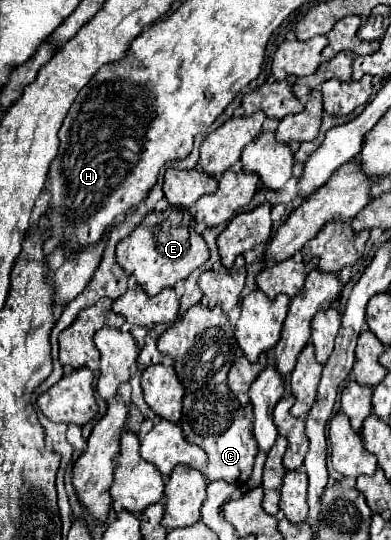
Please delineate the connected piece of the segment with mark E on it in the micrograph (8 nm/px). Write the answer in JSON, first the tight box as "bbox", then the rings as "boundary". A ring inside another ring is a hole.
{"bbox":[116,207,210,297],"boundary":[[[178,207],[168,209],[166,219],[164,219],[164,211],[148,213],[142,225],[138,225],[138,229],[134,229],[116,247],[118,265],[122,265],[126,273],[134,275],[138,285],[150,297],[154,297],[158,291],[166,287],[174,287],[176,281],[186,279],[194,269],[198,269],[208,261],[208,255],[210,253],[204,239],[194,231],[190,211]]]}

